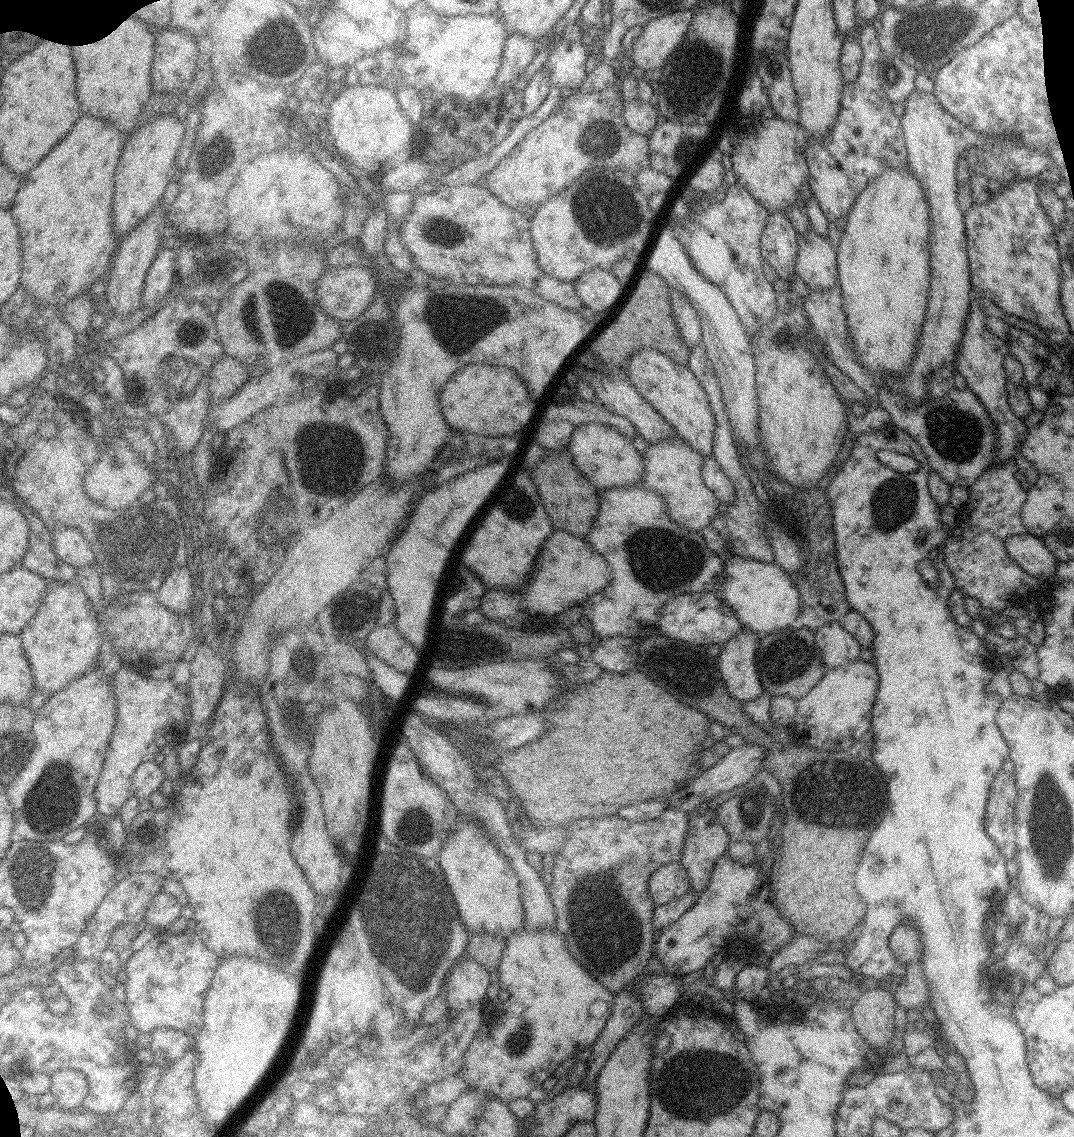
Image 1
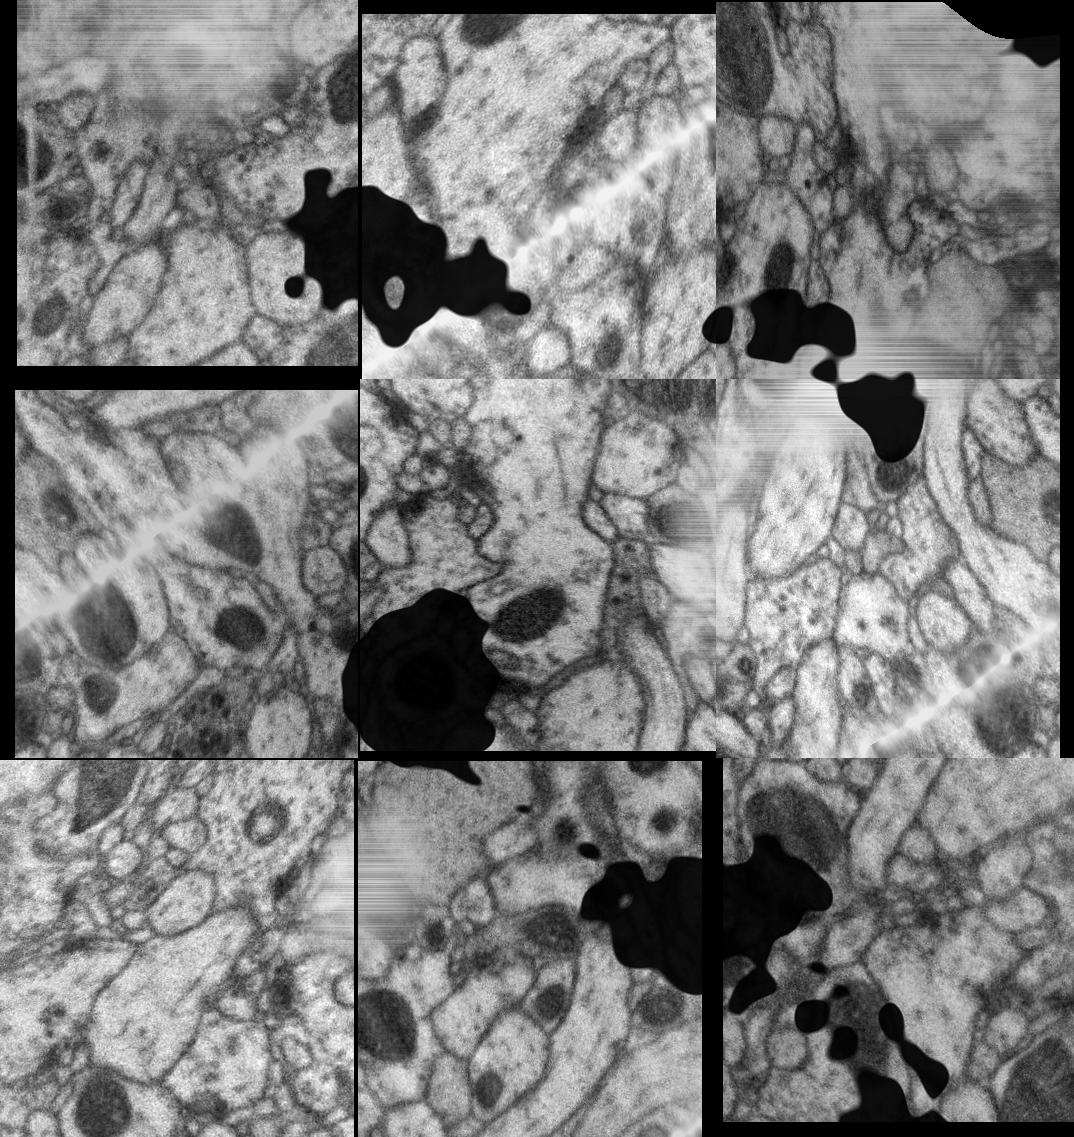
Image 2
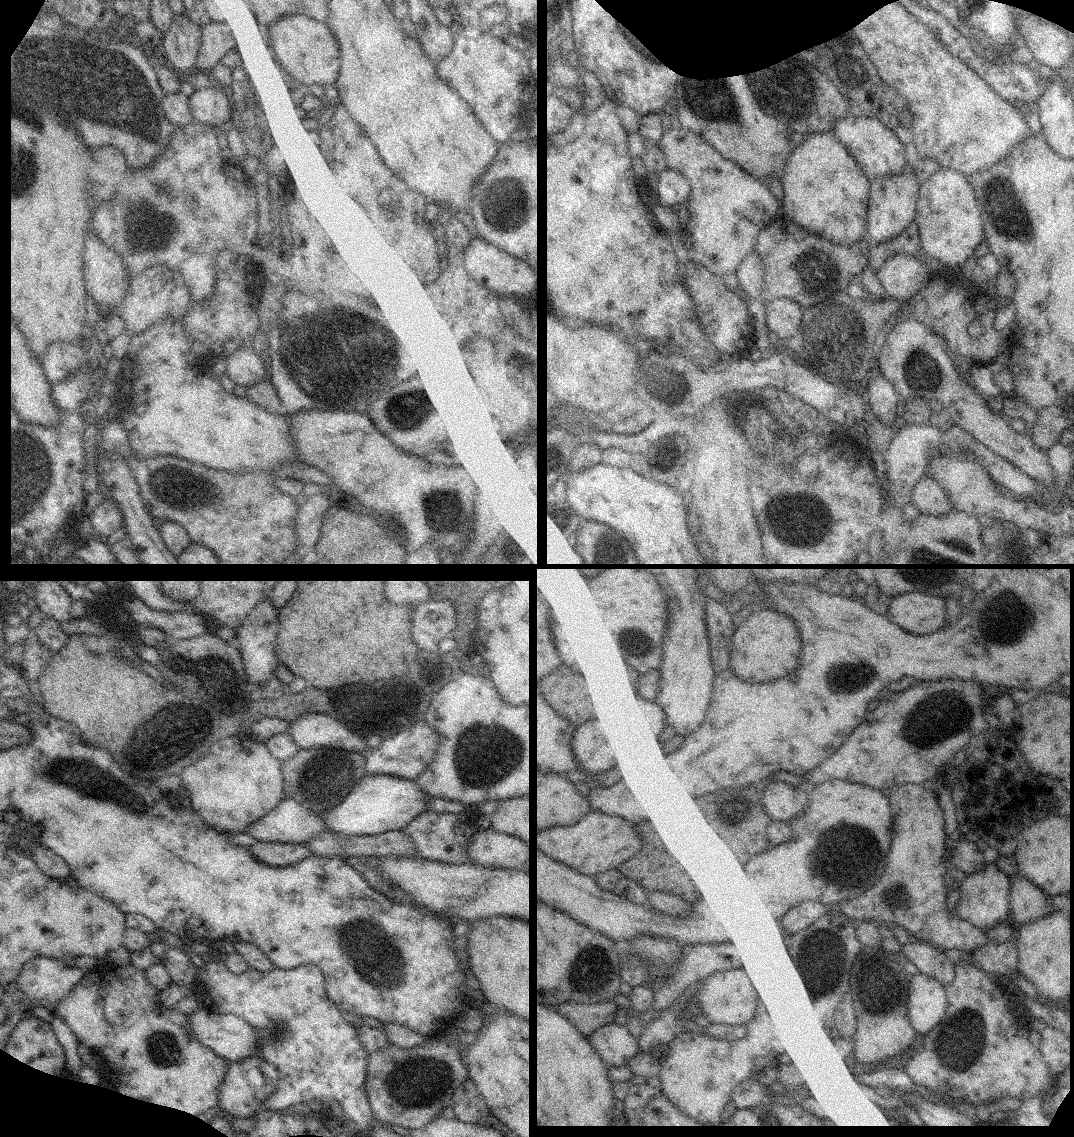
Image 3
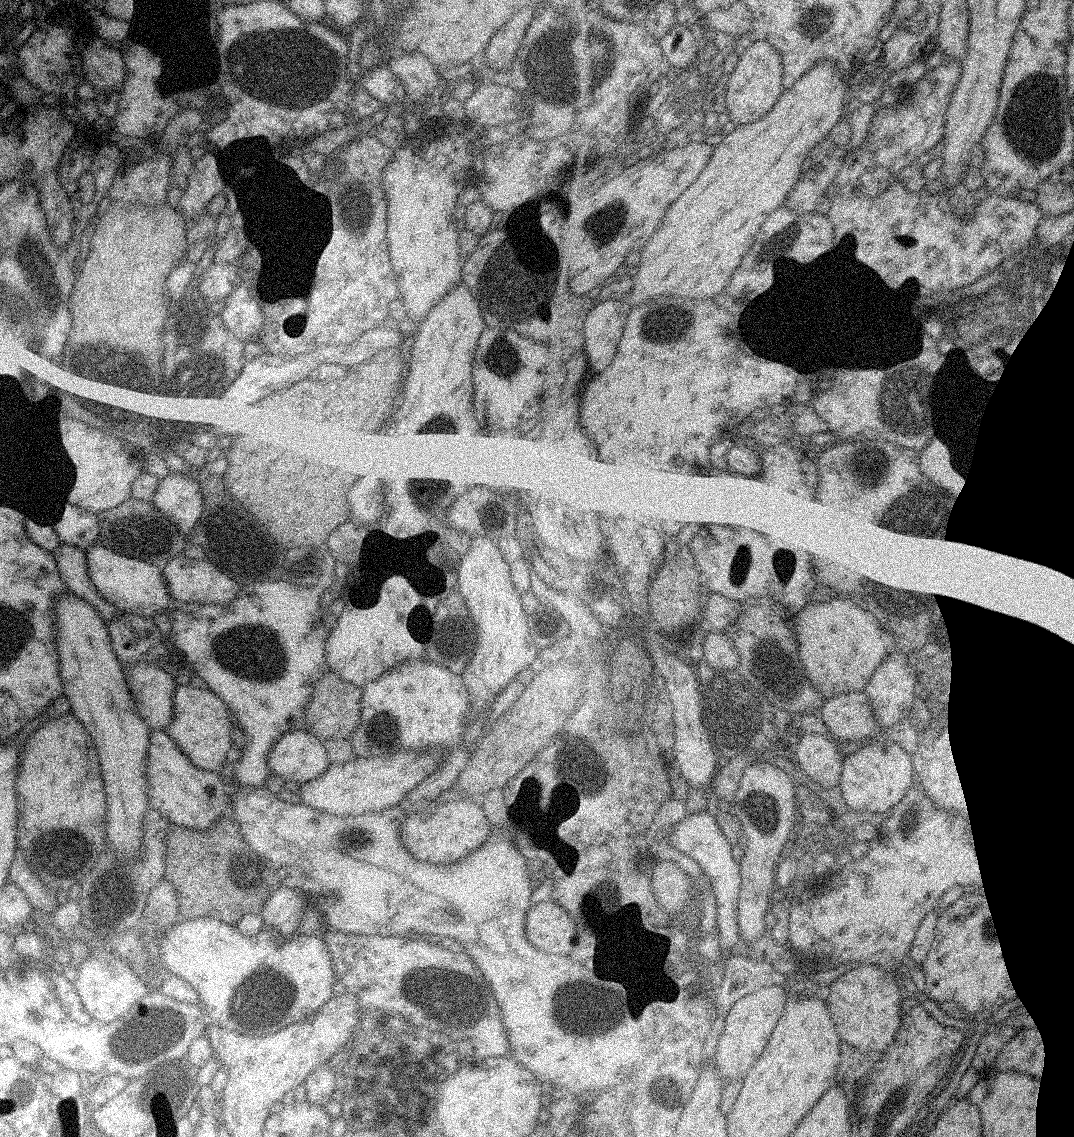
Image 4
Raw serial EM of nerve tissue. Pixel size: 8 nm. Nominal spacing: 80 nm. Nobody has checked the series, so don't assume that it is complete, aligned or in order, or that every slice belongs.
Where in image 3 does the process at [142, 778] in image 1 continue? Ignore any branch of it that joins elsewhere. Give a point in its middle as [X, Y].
[674, 187]

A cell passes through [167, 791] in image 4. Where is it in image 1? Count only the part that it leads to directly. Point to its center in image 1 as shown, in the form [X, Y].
[672, 388]

